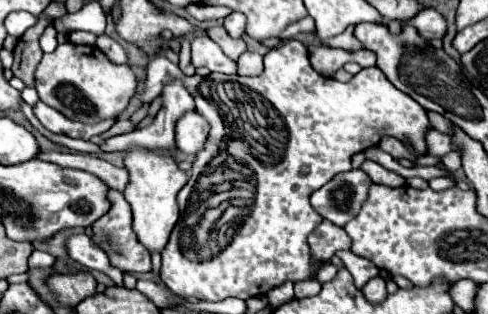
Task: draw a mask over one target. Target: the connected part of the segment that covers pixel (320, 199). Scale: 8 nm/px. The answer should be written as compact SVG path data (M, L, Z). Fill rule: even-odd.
M362 169L340 173L310 197L310 205L322 219L344 227L346 221L358 215L370 189L368 185L372 181Z

